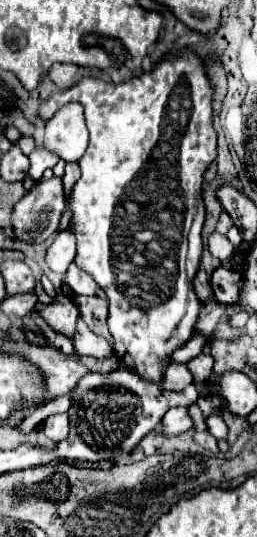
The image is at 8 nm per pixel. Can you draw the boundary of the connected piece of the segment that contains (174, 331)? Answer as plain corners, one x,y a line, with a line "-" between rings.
179,51
171,57
167,57
165,61
157,63
155,69
151,69
149,73
141,73
135,75
123,83
107,83
101,79
93,79
93,77
83,77
77,85
73,85
67,91
55,93
51,97
47,97
39,109
37,115
41,119
51,119
67,101
77,101
85,107
85,123
89,129
89,147
87,153
79,159
79,167
81,167
81,179
77,181
77,185
73,187
71,193
71,209
73,209
73,219
71,219
71,231
77,235
77,255
75,255
75,263
87,271
97,285
105,291
107,299
109,299
109,333
113,335
115,343
115,355
121,359
123,365
127,365
129,369
133,369
135,373
139,373
141,379
147,379
149,383
161,383
161,373
167,367
167,359
169,355
183,347
195,329
195,321
201,309
201,301
197,299
195,291
193,291
193,279
195,273
199,269
199,257
203,251
203,241
201,241
201,229
203,229
203,221
205,221
205,207
203,207
203,197
201,197
201,183
203,183
203,173
207,171
209,163
213,159
217,159
217,135
215,129
211,125
211,113
213,113
213,87
205,75
203,63
201,59
191,53
191,51

